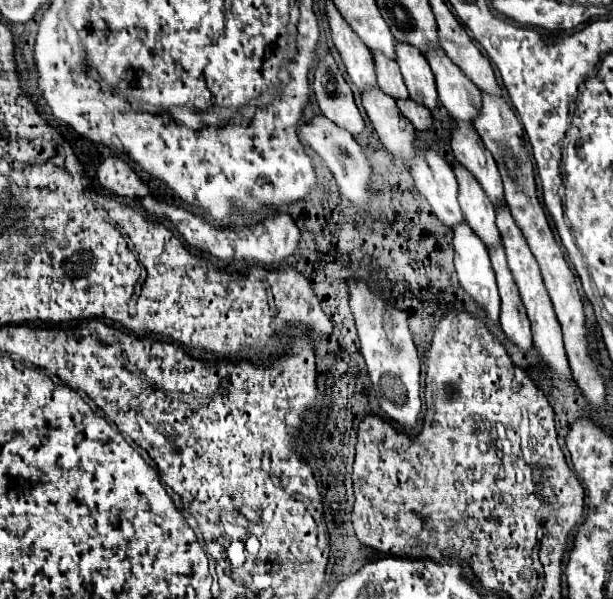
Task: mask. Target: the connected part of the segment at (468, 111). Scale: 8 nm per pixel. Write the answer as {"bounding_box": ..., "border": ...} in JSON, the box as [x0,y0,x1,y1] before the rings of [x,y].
{"bounding_box":[425,48,481,122],"border":[[[427,48],[425,58],[435,74],[439,102],[455,120],[473,122],[481,106],[479,88],[461,72],[461,68],[441,48]]]}

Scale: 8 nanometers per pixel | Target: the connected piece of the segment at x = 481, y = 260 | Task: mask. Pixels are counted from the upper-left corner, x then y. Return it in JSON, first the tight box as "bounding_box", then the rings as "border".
{"bounding_box":[453,222,499,320],"border":[[[459,222],[453,226],[453,248],[455,248],[455,270],[459,276],[461,288],[483,308],[483,312],[491,320],[499,320],[499,292],[495,284],[495,272],[489,262],[489,252],[467,222]]]}

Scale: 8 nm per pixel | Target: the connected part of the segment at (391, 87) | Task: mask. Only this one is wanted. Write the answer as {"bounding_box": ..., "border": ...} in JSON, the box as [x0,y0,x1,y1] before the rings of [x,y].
{"bounding_box":[373,52,409,98],"border":[[[373,52],[373,62],[375,62],[375,70],[377,70],[377,84],[383,92],[387,92],[393,98],[409,98],[409,92],[405,88],[403,76],[397,68],[397,62],[387,58],[381,52]]]}

